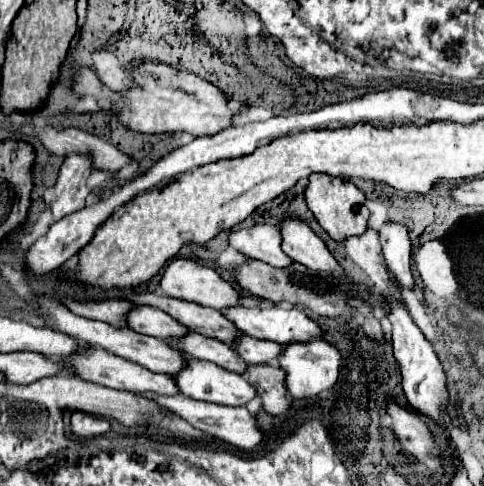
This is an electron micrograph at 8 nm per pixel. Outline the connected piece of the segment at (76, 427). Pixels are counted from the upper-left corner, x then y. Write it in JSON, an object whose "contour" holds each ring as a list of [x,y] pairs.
{"contour":[[[75,412],[71,416],[71,426],[73,426],[73,434],[79,438],[99,436],[99,434],[105,434],[109,430],[109,422],[105,418],[91,416],[87,412]]]}

